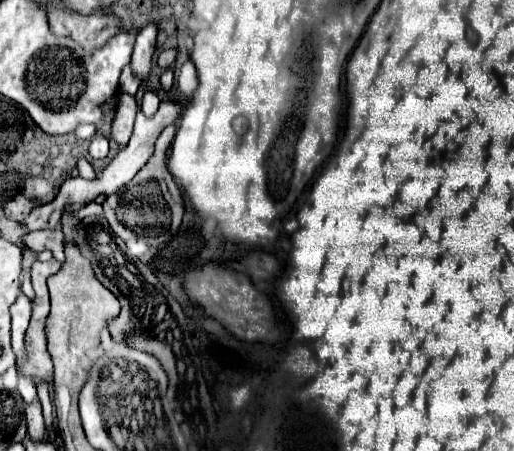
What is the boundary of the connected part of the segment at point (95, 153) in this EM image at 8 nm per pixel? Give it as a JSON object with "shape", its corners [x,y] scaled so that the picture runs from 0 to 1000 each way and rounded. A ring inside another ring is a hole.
{"shape":[[[185,299],[173,322],[173,344],[181,353],[204,353],[208,335],[212,335],[212,313],[200,299]]]}

